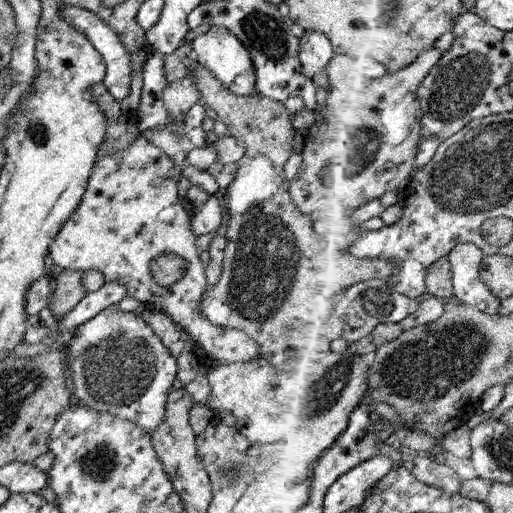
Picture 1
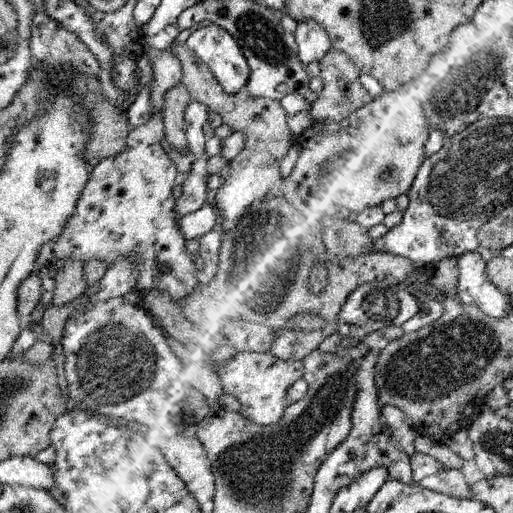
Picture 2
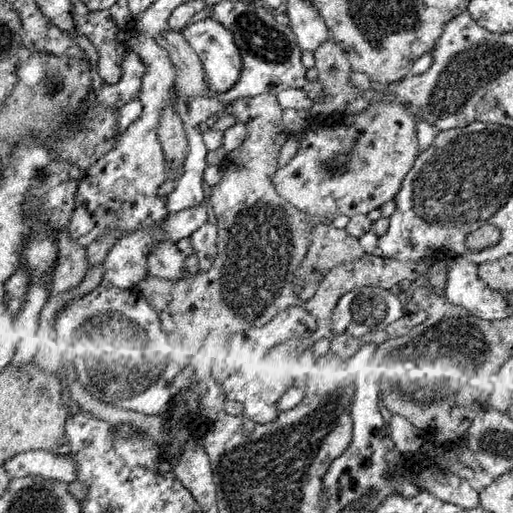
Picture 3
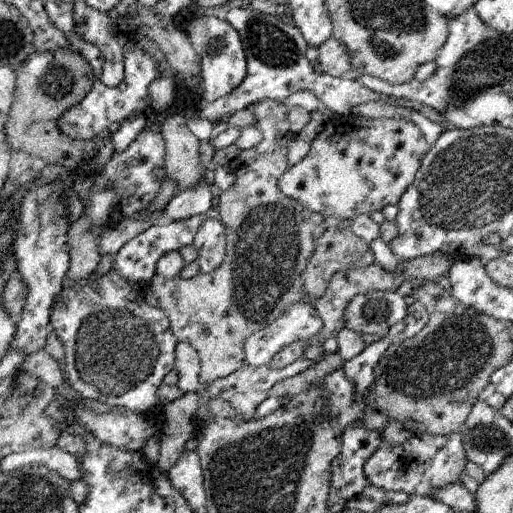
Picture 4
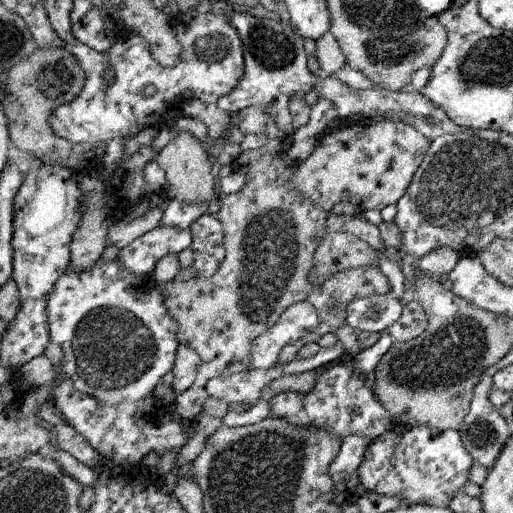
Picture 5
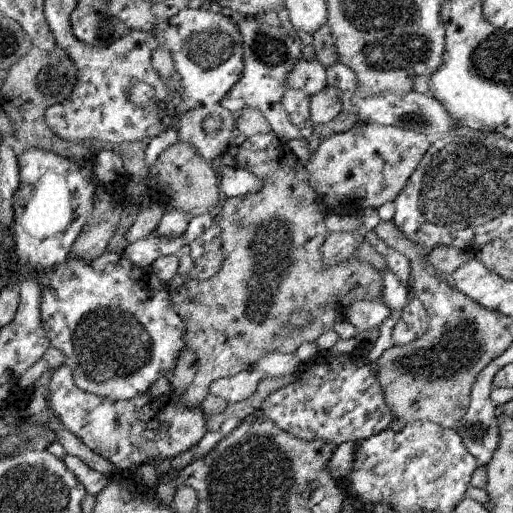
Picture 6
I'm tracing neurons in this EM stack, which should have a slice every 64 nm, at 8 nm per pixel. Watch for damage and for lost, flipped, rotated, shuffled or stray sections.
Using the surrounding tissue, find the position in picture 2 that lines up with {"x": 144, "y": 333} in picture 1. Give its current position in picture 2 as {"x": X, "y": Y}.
{"x": 141, "y": 331}

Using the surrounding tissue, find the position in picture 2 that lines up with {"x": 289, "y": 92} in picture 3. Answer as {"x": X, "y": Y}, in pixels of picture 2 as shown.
{"x": 293, "y": 98}

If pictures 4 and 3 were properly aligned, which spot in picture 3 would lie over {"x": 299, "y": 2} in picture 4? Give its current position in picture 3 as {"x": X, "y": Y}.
{"x": 291, "y": 1}

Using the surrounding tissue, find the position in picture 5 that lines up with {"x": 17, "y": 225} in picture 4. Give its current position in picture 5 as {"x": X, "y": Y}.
{"x": 17, "y": 225}

